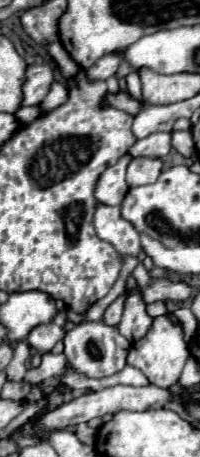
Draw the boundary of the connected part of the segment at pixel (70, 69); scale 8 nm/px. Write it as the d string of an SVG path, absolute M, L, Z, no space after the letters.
M59 42L49 44L49 46L47 46L47 54L53 58L53 62L57 64L57 68L59 68L59 72L61 72L61 76L63 76L65 80L71 80L71 78L77 76L79 66L75 64L75 60L71 60L71 56L69 56L67 50L63 48L63 44L59 44Z

